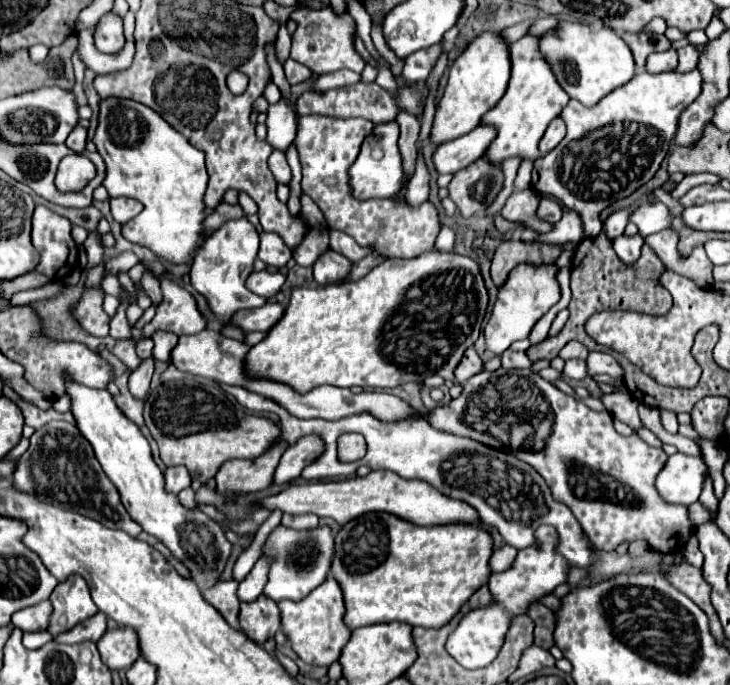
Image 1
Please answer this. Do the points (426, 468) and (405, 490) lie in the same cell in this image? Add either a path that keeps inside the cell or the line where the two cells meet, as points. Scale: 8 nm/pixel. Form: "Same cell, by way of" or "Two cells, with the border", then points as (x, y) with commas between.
Two cells, with the border (372, 470), (388, 470), (397, 473), (404, 479), (426, 481), (426, 483), (437, 487), (442, 493), (454, 497)

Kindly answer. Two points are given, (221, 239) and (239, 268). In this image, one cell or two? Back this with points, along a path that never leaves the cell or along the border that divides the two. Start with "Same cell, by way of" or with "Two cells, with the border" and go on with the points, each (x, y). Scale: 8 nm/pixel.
Same cell, by way of (231, 255)

